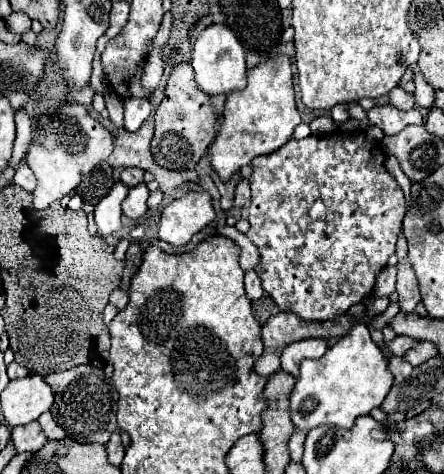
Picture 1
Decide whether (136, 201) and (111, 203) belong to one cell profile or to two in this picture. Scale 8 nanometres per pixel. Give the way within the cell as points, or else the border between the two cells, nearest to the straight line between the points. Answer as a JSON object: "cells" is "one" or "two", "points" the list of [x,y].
{"cells":"two","points":[[123,214],[121,206],[124,202],[124,199],[126,199],[126,197],[128,196],[128,193],[130,192],[131,188]]}

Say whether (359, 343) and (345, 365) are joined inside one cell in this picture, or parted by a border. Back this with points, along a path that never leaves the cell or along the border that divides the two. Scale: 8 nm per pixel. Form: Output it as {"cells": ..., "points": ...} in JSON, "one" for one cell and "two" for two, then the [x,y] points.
{"cells":"one","points":[[347,351]]}

